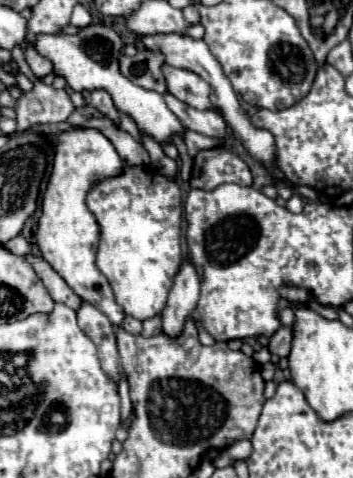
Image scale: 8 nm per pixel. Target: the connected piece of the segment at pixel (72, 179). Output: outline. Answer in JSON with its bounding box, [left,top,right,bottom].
[35,129,125,325]

